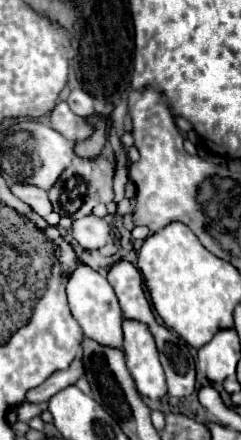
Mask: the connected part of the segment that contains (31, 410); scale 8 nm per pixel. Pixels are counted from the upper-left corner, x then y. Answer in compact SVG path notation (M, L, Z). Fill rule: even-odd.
M20 404L18 406L18 420L20 422L30 422L30 418L38 416L42 410L46 410L46 404L44 406L24 406L24 404Z

